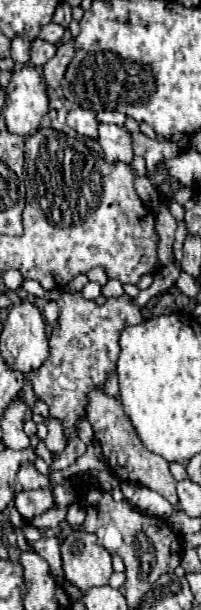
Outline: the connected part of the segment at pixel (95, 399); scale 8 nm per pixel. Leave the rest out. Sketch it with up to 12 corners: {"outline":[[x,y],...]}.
{"outline":[[88,396],[86,418],[116,478],[178,502],[162,456],[148,452],[116,398]]}

